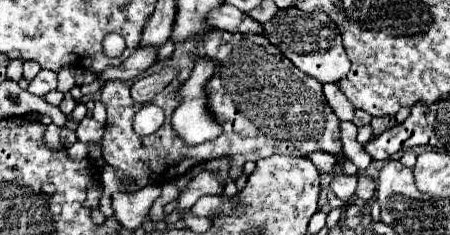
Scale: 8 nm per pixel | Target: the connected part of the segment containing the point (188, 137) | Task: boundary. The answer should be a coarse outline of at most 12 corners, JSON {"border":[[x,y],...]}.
{"border":[[201,56],[177,90],[171,126],[187,144],[221,134],[207,108],[215,62]]}

